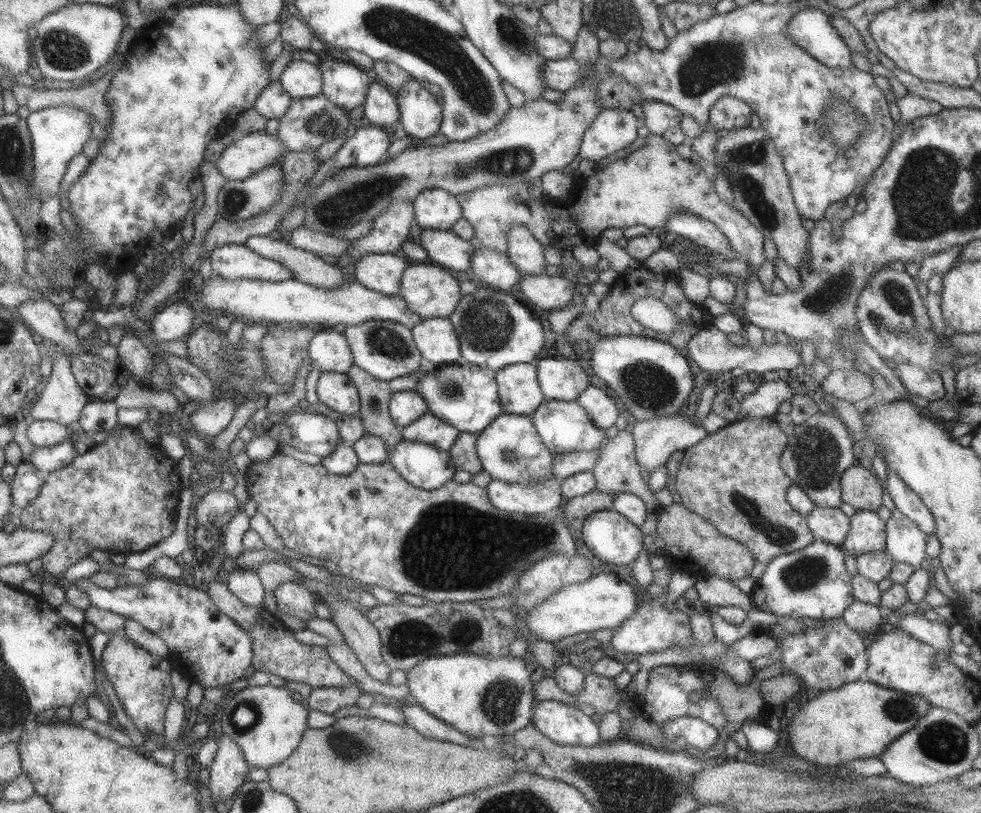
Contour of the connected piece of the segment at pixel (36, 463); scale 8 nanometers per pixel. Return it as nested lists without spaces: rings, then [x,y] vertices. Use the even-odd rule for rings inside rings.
[[[69,435],[59,444],[49,448],[34,448],[29,456],[28,461],[38,471],[48,472],[56,471],[57,469],[69,464],[77,456],[74,448],[75,442],[69,441]]]

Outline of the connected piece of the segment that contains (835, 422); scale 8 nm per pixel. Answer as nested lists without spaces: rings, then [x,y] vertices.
[[[834,412],[830,415],[820,413],[810,416],[805,422],[795,424],[793,434],[787,436],[786,446],[779,458],[780,467],[783,472],[792,480],[792,484],[798,486],[814,502],[814,506],[821,508],[837,508],[841,504],[840,497],[840,476],[847,470],[855,460],[851,438],[847,433],[847,427],[843,426],[843,421]]]

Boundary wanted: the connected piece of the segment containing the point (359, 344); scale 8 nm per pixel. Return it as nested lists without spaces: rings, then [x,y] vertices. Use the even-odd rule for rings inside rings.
[[[368,320],[363,324],[345,326],[341,332],[349,345],[353,364],[377,380],[389,381],[397,376],[415,372],[422,356],[412,339],[412,332],[402,324],[387,320]]]

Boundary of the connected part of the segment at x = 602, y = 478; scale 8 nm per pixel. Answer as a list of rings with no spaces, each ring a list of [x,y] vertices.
[[[619,430],[613,438],[605,439],[603,445],[599,448],[597,461],[591,470],[595,479],[594,489],[597,492],[606,492],[607,494],[630,492],[641,498],[647,508],[646,512],[656,512],[660,506],[653,497],[653,493],[643,483],[641,475],[639,475],[641,470],[637,461],[635,461],[634,448],[632,434],[624,430]]]

